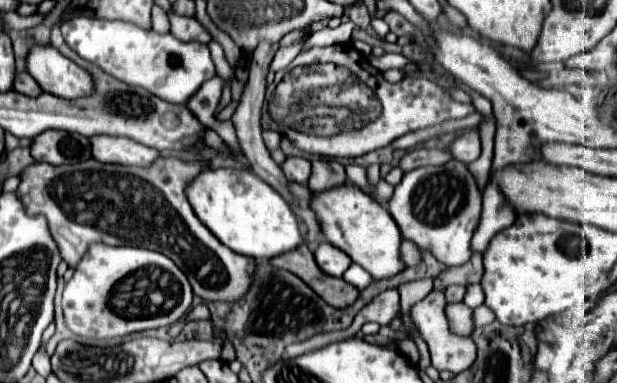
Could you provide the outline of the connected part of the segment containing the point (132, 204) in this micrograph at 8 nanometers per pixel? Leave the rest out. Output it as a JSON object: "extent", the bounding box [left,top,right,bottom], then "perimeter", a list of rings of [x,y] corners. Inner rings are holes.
{"extent":[16,158,252,302],"perimeter":[[[156,158],[152,168],[132,168],[84,160],[80,164],[52,166],[34,162],[20,172],[16,194],[30,216],[44,216],[62,260],[74,268],[92,242],[110,246],[140,246],[166,254],[180,266],[198,298],[204,302],[240,300],[252,284],[252,258],[240,256],[220,244],[216,236],[200,224],[184,194],[192,176],[208,168],[208,160],[184,162],[180,158]]]}

